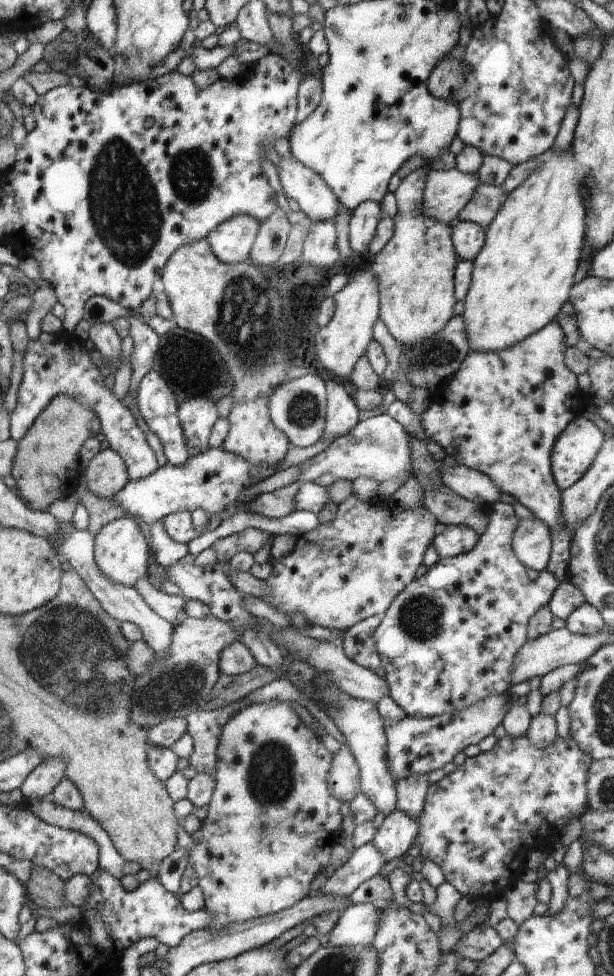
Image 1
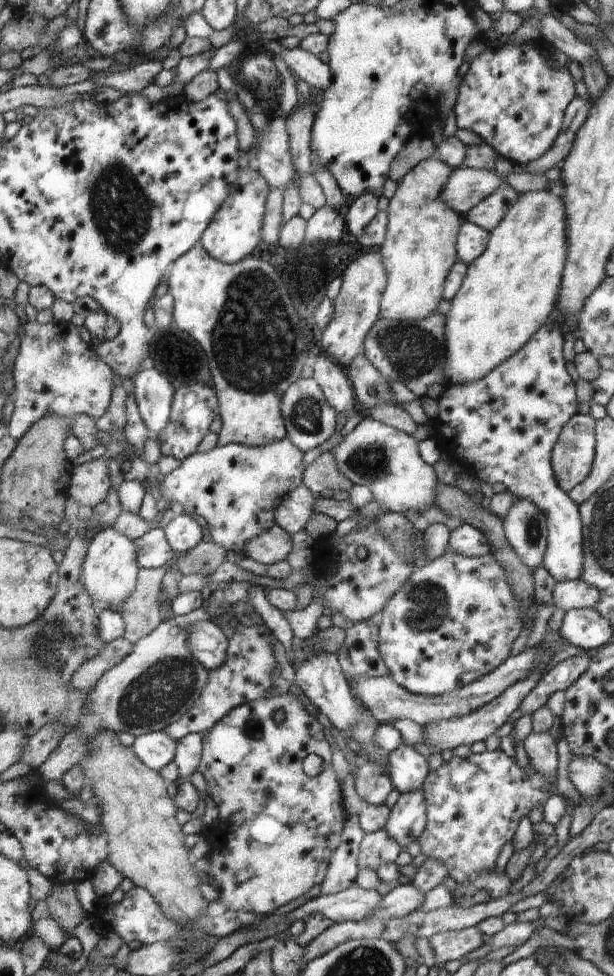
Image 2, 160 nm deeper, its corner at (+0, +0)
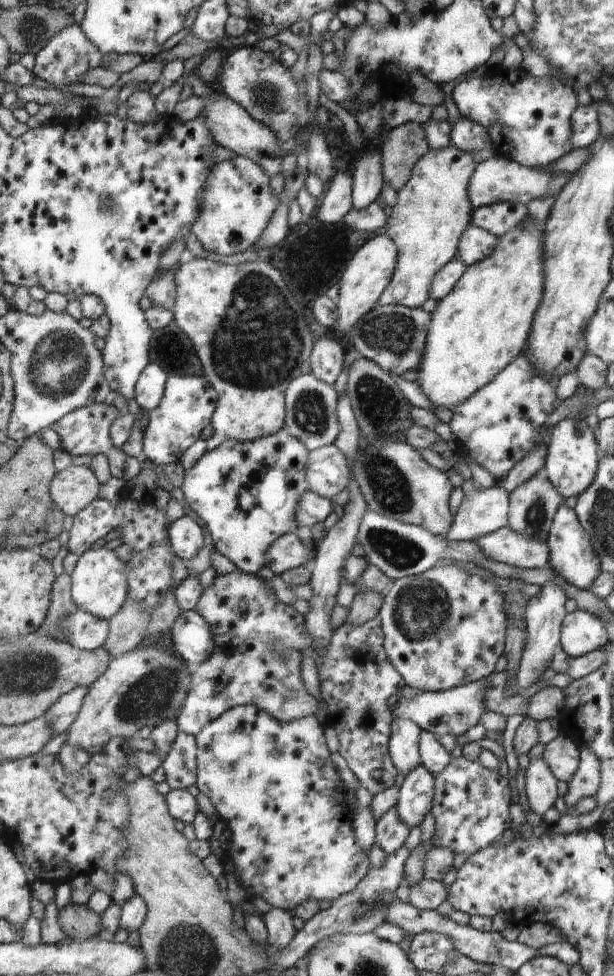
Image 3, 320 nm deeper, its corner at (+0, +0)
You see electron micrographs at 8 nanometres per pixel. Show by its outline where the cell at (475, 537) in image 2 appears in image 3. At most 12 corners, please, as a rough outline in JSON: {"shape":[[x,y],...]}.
{"shape":[[508,526],[474,542],[487,558],[528,570],[550,566],[546,541]]}

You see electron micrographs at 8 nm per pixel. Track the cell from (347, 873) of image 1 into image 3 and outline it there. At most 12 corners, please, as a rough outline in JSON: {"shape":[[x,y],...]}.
{"shape":[[396,807],[377,821],[375,844],[387,856],[404,846],[411,828]]}

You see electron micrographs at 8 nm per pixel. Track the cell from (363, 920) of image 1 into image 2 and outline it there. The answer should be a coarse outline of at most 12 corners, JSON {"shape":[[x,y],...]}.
{"shape":[[412,882],[383,896],[370,919],[403,917],[421,908],[426,893]]}

